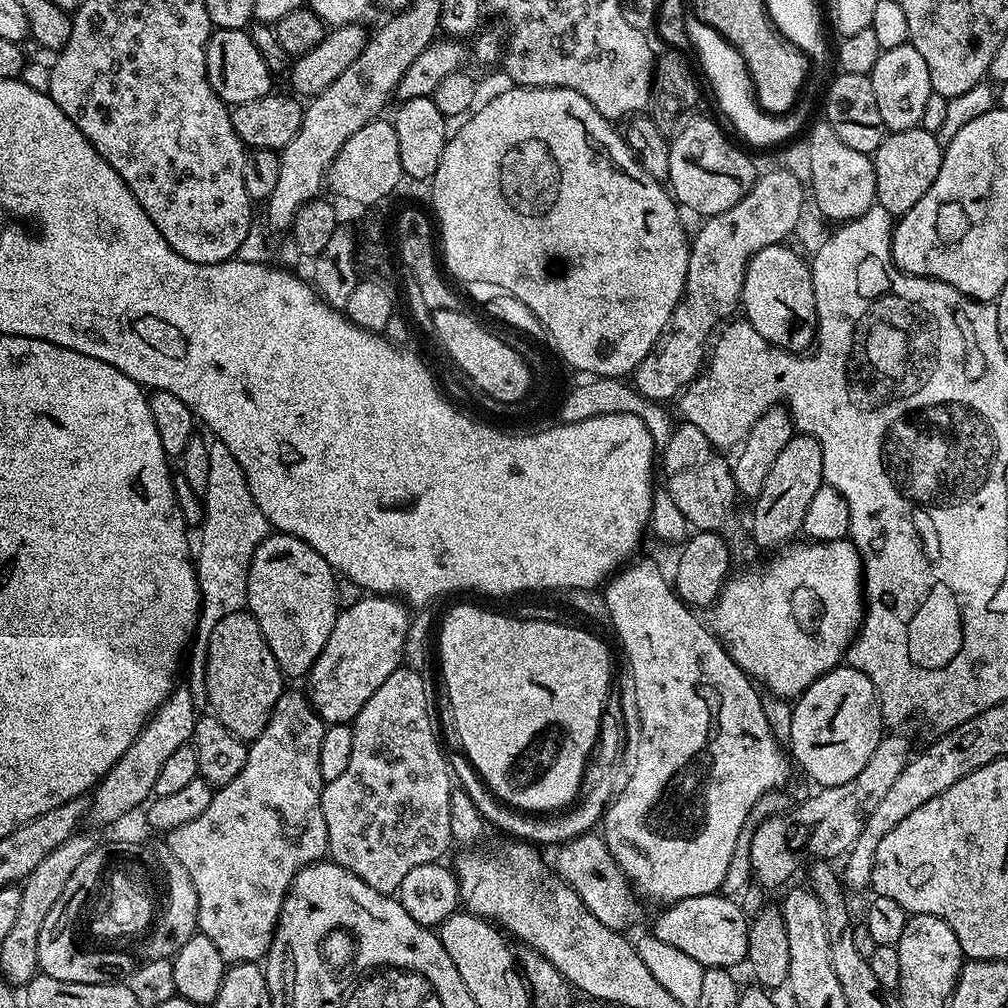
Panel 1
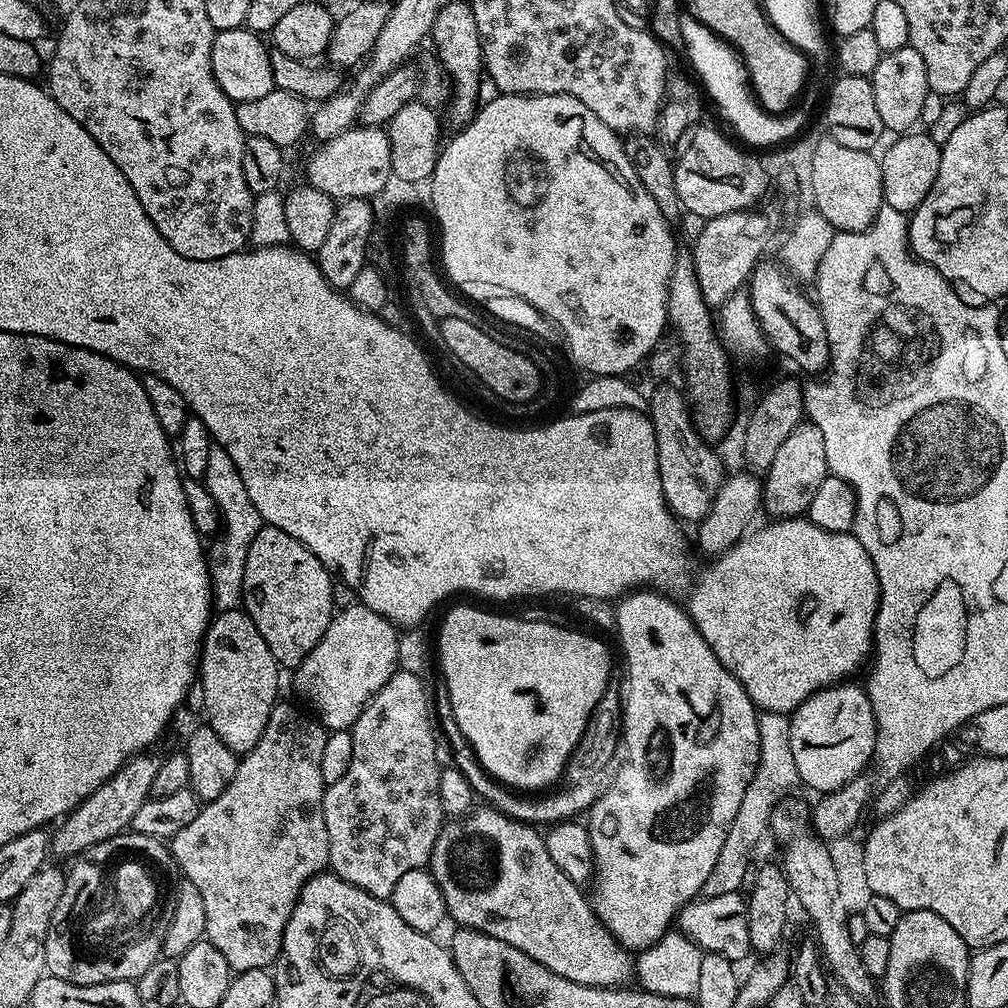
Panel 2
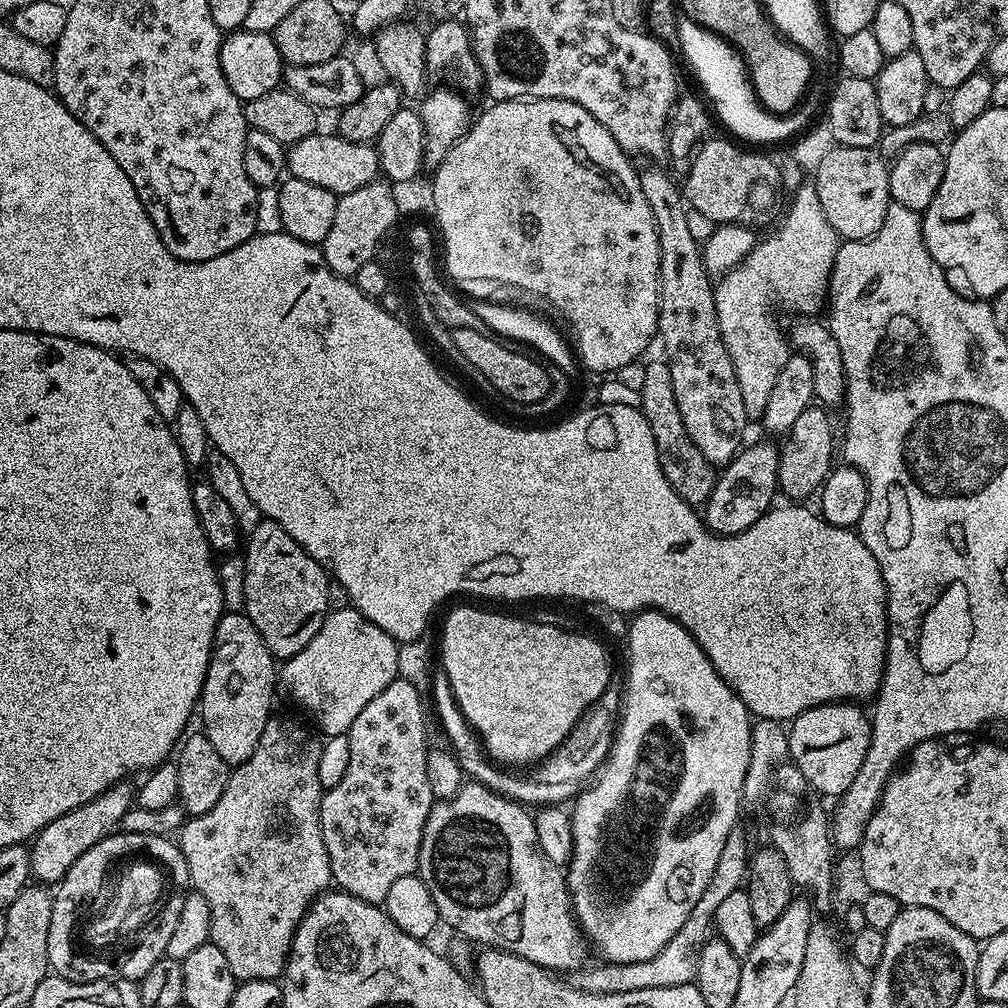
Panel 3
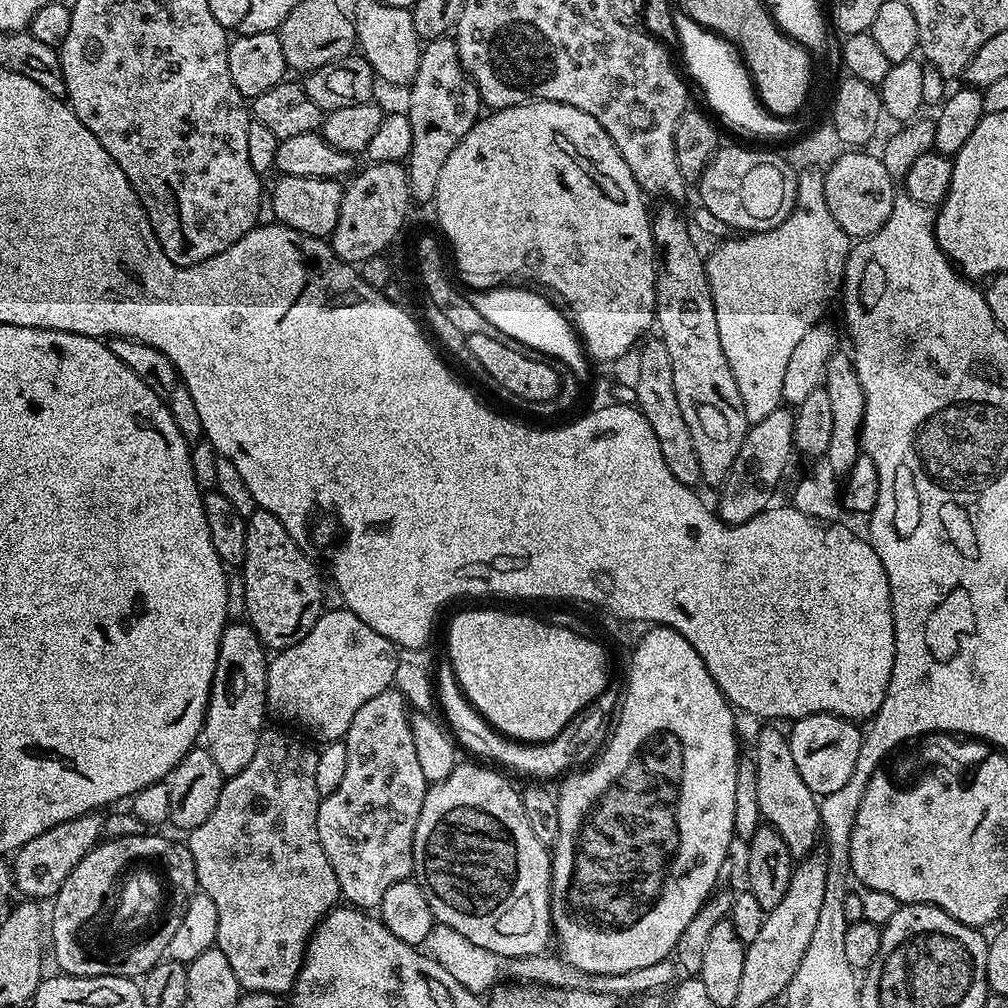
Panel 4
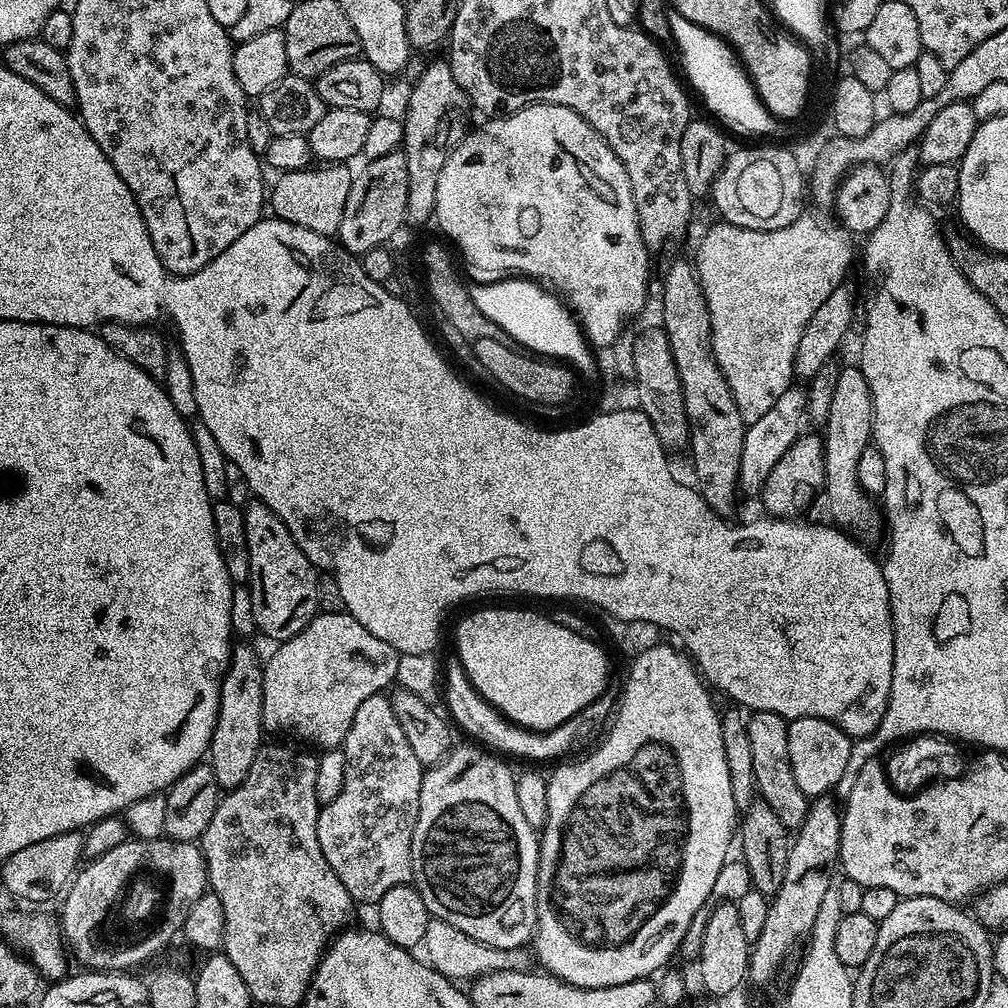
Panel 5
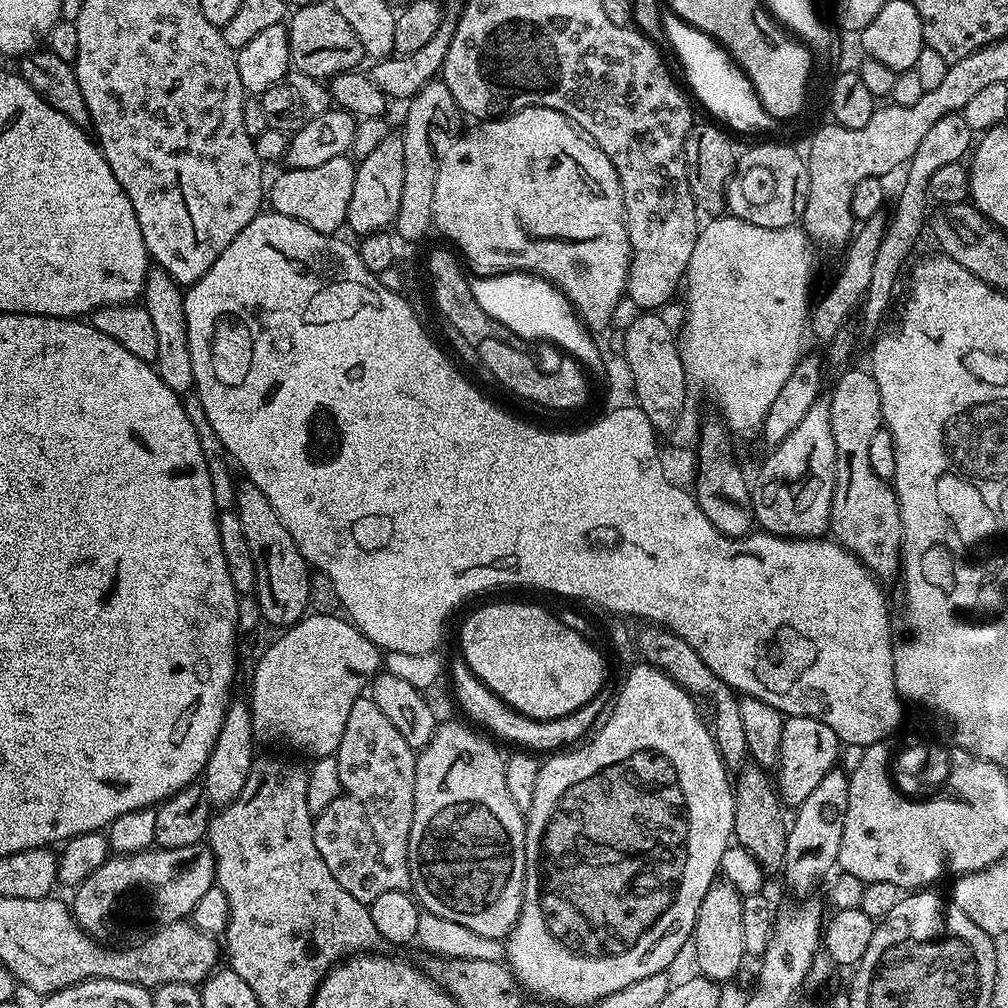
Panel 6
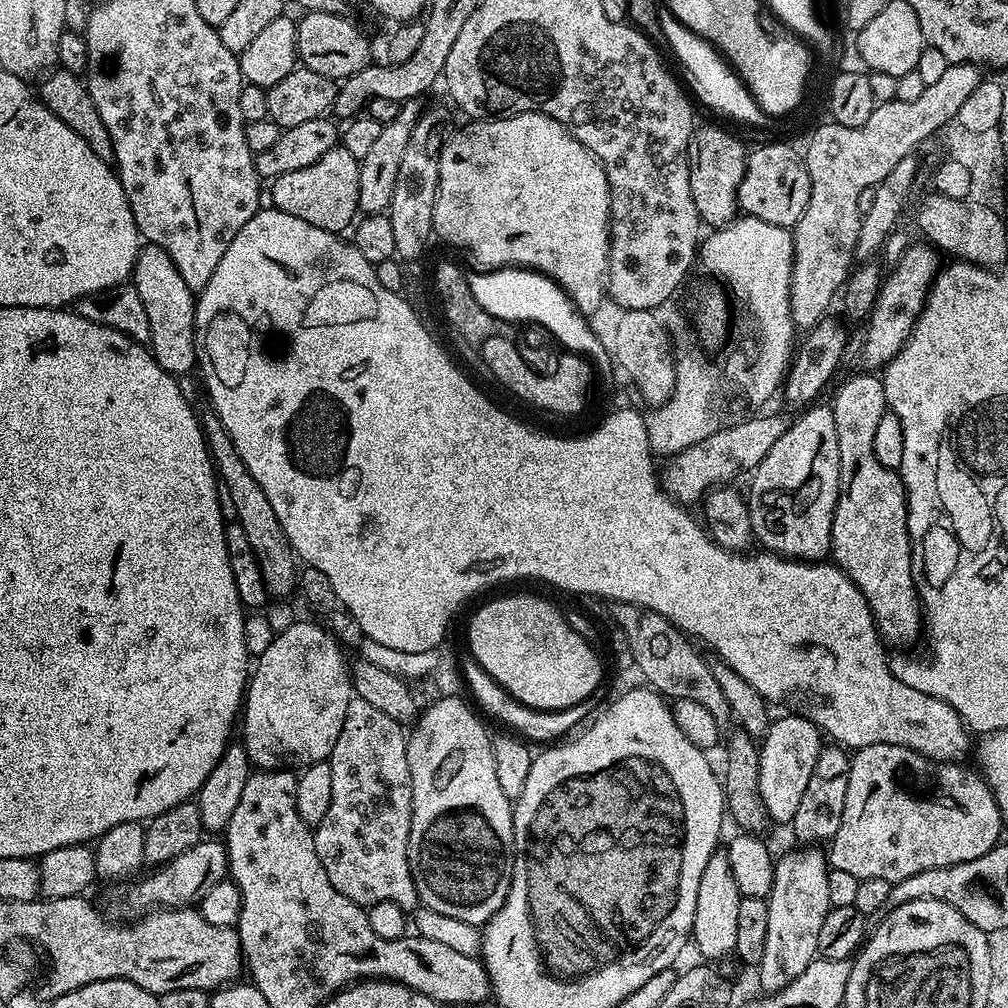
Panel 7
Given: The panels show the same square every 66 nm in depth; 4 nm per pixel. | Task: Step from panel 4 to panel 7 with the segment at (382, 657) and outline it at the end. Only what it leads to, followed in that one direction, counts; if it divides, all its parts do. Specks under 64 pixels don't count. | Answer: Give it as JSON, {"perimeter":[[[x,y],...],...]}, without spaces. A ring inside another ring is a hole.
{"perimeter":[[[292,624],[285,632],[277,631],[251,669],[242,705],[242,743],[249,761],[260,770],[300,770],[327,761],[338,734],[342,734],[342,722],[346,722],[346,710],[353,698],[350,660],[322,625]]]}

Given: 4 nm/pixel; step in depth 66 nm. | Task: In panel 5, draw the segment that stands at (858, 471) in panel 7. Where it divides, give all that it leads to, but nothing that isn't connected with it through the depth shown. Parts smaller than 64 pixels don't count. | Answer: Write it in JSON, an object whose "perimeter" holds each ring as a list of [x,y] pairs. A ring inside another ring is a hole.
{"perimeter":[[[841,367],[838,386],[834,386],[834,402],[830,406],[828,420],[822,426],[824,441],[824,486],[823,495],[828,495],[831,519],[841,529],[851,530],[864,536],[881,535],[882,512],[877,501],[862,490],[858,482],[858,458],[872,440],[872,395],[866,378],[859,367]],[[836,520],[837,521],[836,521]],[[853,528],[853,529],[852,529]],[[856,531],[856,532],[855,532]],[[864,535],[864,536],[863,536]]]}

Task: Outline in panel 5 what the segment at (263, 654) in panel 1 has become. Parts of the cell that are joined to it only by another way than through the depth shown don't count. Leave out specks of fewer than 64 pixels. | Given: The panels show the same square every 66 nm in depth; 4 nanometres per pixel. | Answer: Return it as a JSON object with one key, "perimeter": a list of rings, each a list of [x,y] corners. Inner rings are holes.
{"perimeter":[[[237,643],[228,657],[228,668],[224,671],[220,687],[218,718],[212,740],[208,744],[207,755],[214,770],[214,778],[222,790],[236,788],[246,778],[246,774],[250,774],[250,766],[254,766],[254,758],[262,746],[260,735],[266,732],[262,718],[264,670],[261,657],[256,657],[250,644]]]}

